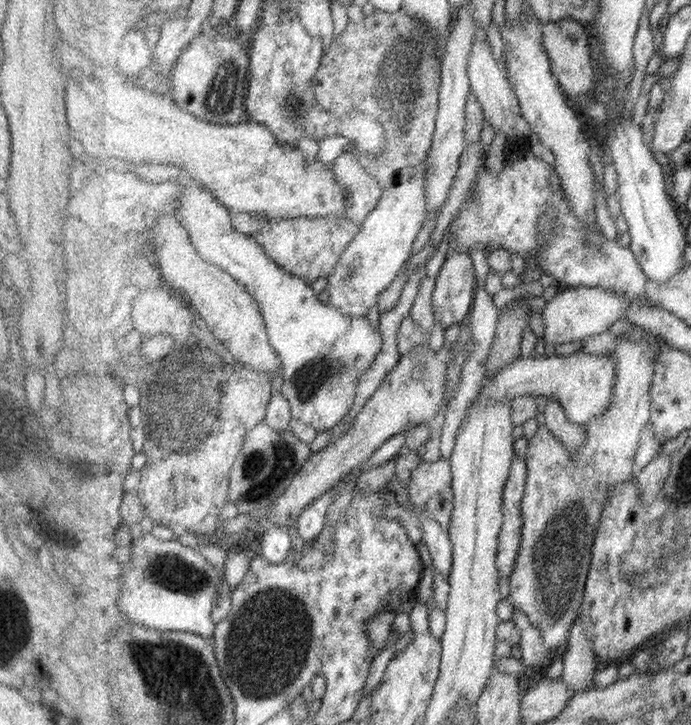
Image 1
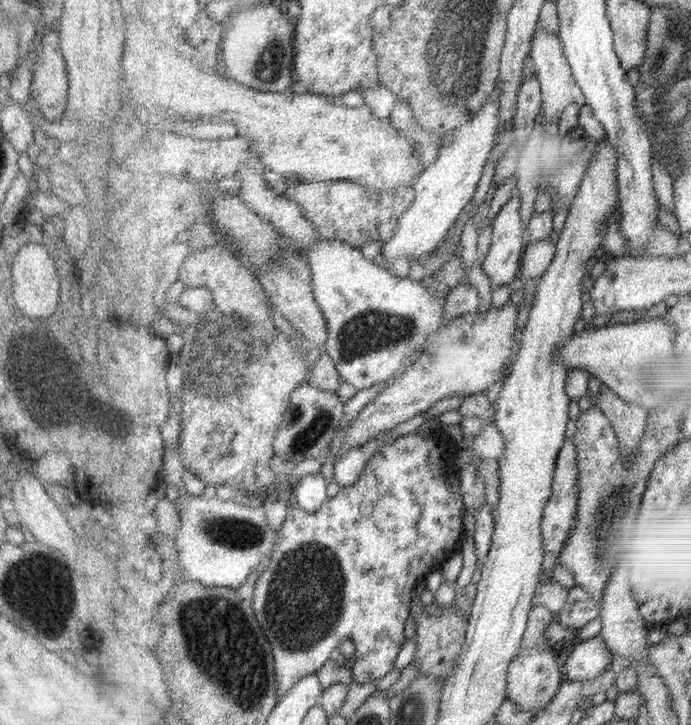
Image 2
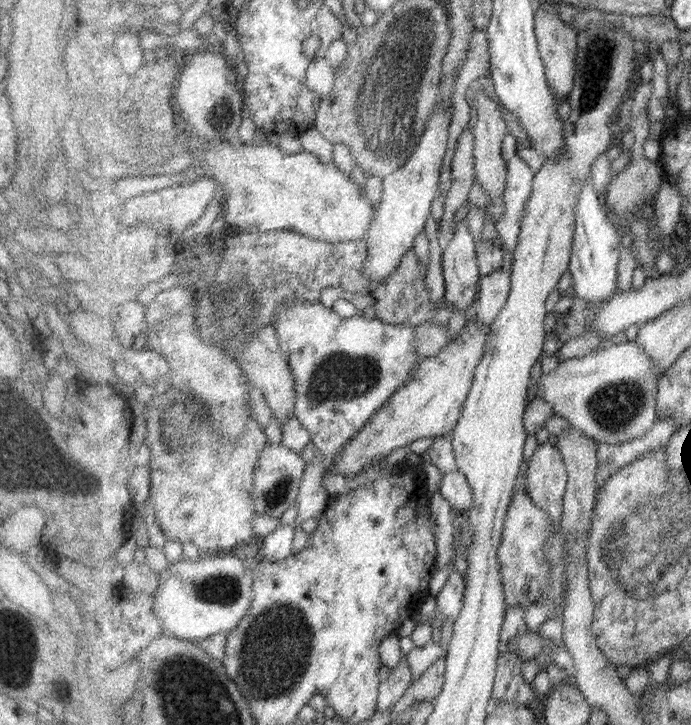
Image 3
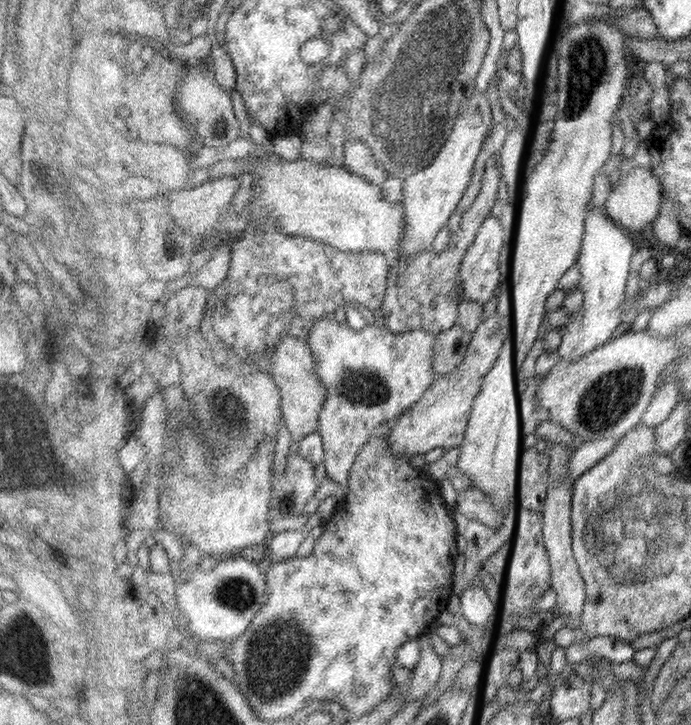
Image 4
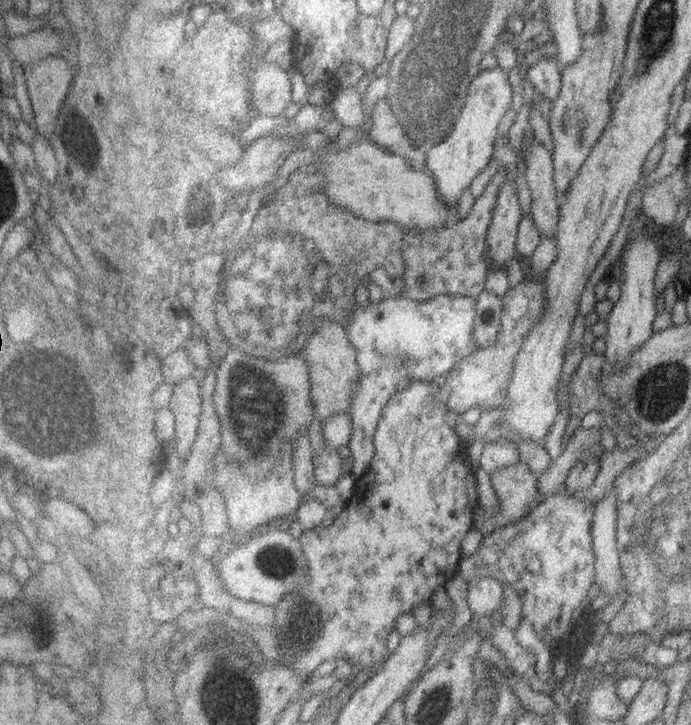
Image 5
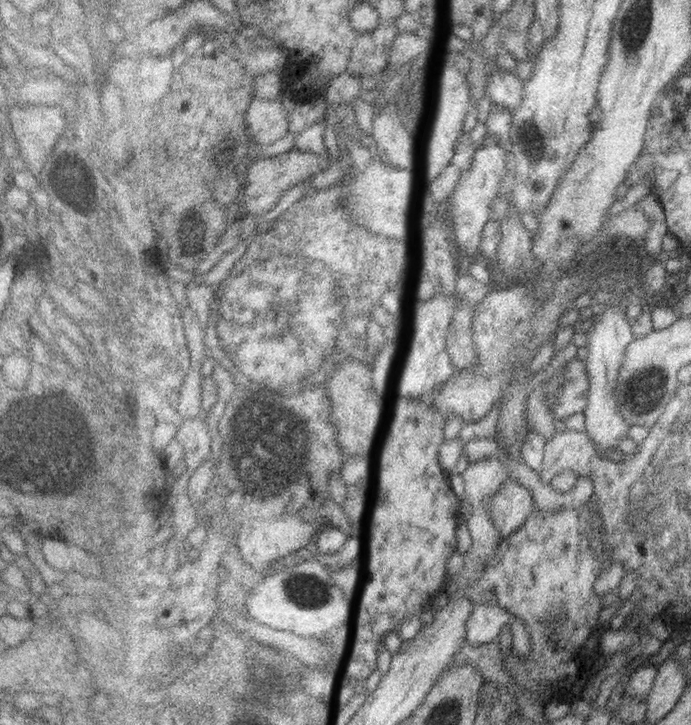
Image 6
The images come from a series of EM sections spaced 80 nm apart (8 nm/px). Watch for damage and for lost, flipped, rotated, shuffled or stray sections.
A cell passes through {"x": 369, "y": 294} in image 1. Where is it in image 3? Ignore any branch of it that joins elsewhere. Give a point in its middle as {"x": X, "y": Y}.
{"x": 408, "y": 196}

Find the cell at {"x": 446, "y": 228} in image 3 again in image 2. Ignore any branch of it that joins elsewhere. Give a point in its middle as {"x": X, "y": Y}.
{"x": 530, "y": 102}

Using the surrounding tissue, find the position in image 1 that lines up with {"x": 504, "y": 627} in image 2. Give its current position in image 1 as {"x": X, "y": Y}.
{"x": 472, "y": 667}

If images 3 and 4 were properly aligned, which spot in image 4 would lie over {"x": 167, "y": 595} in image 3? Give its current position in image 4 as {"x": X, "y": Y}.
{"x": 171, "y": 597}

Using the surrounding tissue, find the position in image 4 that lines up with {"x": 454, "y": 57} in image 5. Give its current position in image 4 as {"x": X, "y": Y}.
{"x": 439, "y": 79}

